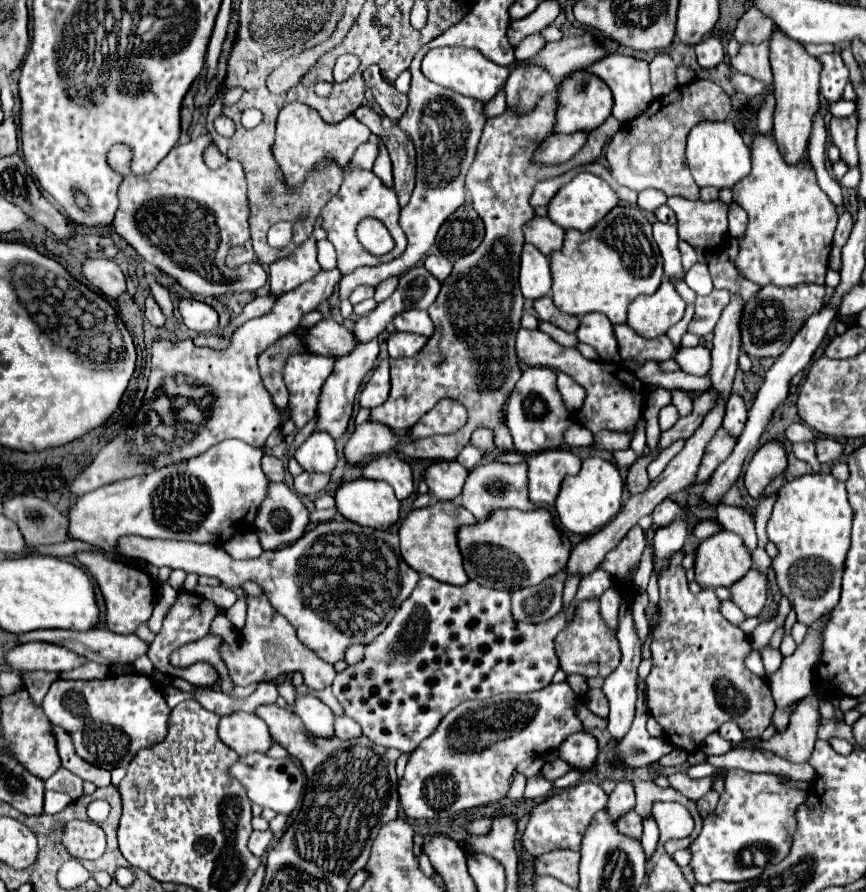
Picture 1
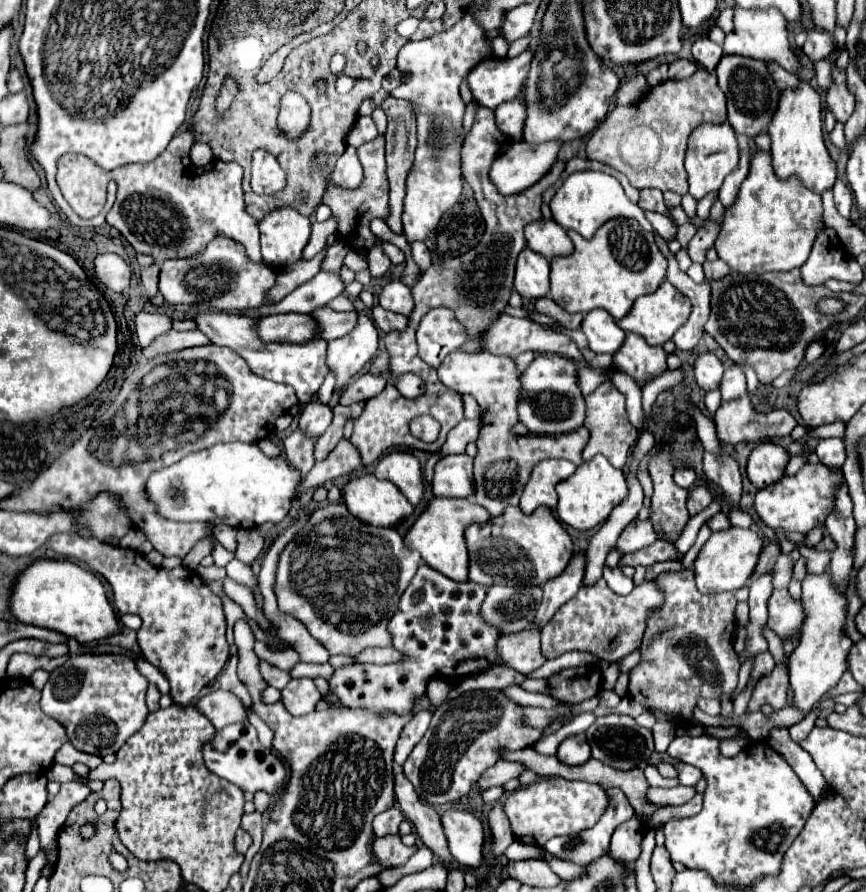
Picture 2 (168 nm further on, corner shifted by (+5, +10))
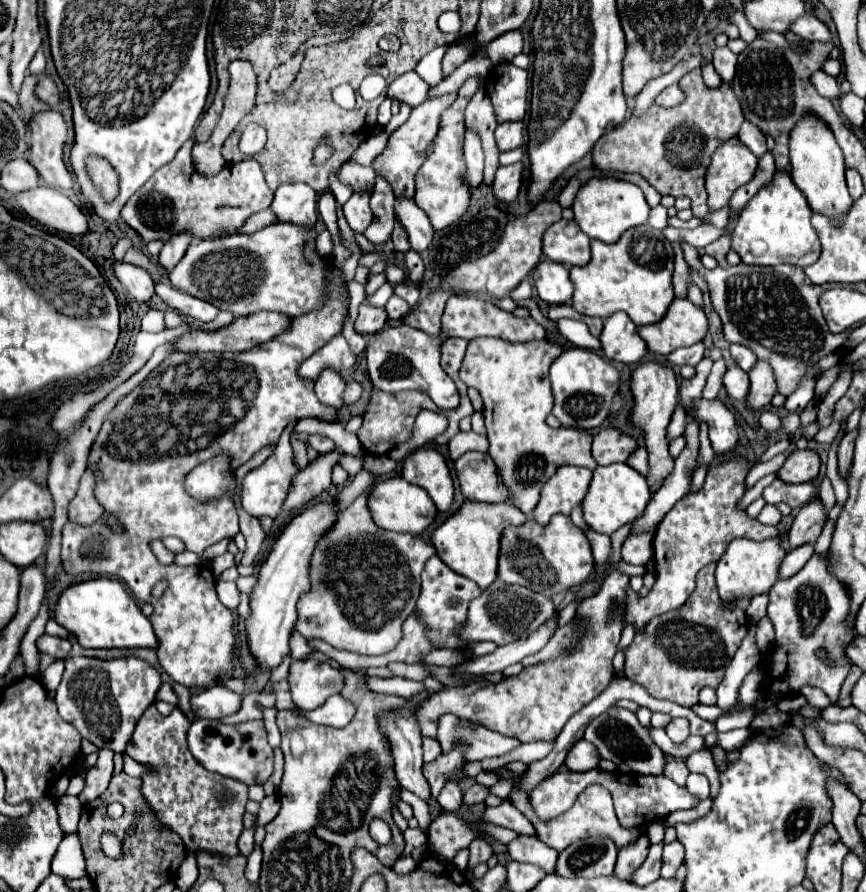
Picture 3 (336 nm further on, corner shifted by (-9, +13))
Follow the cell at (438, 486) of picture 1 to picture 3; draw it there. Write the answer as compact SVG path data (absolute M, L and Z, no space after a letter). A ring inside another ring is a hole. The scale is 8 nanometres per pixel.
M469 451L455 461L457 479L465 499L475 503L505 503L511 493L505 487L497 465L487 453Z

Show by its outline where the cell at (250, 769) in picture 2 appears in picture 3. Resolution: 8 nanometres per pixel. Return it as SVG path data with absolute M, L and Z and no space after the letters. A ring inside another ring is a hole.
M195 719L187 731L191 755L209 771L243 781L245 785L265 783L273 773L273 749L267 743L263 721L243 721L235 725L217 719Z

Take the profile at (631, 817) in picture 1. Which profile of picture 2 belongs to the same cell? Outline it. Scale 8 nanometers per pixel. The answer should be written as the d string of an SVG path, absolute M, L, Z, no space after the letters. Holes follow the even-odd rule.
M635 816L617 826L609 846L609 850L613 850L613 858L621 858L623 862L629 864L635 862L637 854L641 852L641 838L643 838L643 824Z

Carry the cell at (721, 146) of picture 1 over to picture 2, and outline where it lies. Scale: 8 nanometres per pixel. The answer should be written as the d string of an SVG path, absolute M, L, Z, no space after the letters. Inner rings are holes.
M729 122L723 124L699 124L697 130L689 136L689 148L685 154L685 170L689 174L689 192L699 200L707 192L719 190L721 182L727 174L731 174L739 164L739 146L737 146L737 134L729 126Z

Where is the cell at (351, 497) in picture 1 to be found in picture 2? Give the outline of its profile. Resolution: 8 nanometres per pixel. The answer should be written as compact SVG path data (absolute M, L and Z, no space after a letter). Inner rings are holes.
M357 474L343 486L343 502L347 510L361 518L363 522L369 522L371 526L393 526L403 516L409 516L413 512L413 506L407 502L407 498L399 492L399 488L389 480L379 480L373 474Z

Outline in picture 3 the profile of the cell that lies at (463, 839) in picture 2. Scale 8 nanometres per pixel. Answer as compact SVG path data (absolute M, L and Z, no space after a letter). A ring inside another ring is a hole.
M455 779L447 781L437 797L439 805L445 809L445 811L451 811L451 813L459 813L459 807L461 807L461 801L463 801L463 791L459 787L459 783Z

